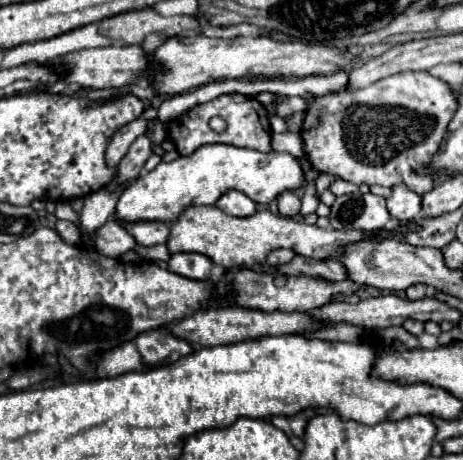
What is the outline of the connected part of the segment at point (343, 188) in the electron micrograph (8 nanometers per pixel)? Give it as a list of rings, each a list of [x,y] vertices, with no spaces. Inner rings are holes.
[[[336,180],[330,186],[330,190],[332,190],[334,196],[344,196],[344,194],[354,194],[356,192],[356,186],[352,182],[346,182],[346,180]]]

